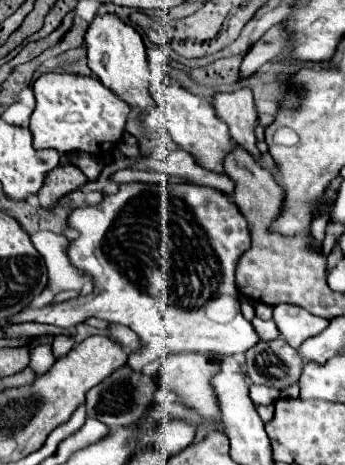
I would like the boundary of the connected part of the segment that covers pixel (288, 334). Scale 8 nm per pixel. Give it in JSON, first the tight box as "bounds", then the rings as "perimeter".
{"bounds":[273,304,329,348],"perimeter":[[[279,304],[273,310],[273,320],[281,332],[281,338],[291,344],[293,348],[299,348],[307,338],[317,336],[323,332],[329,324],[327,318],[319,318],[315,314],[309,314],[307,310],[291,304]]]}

